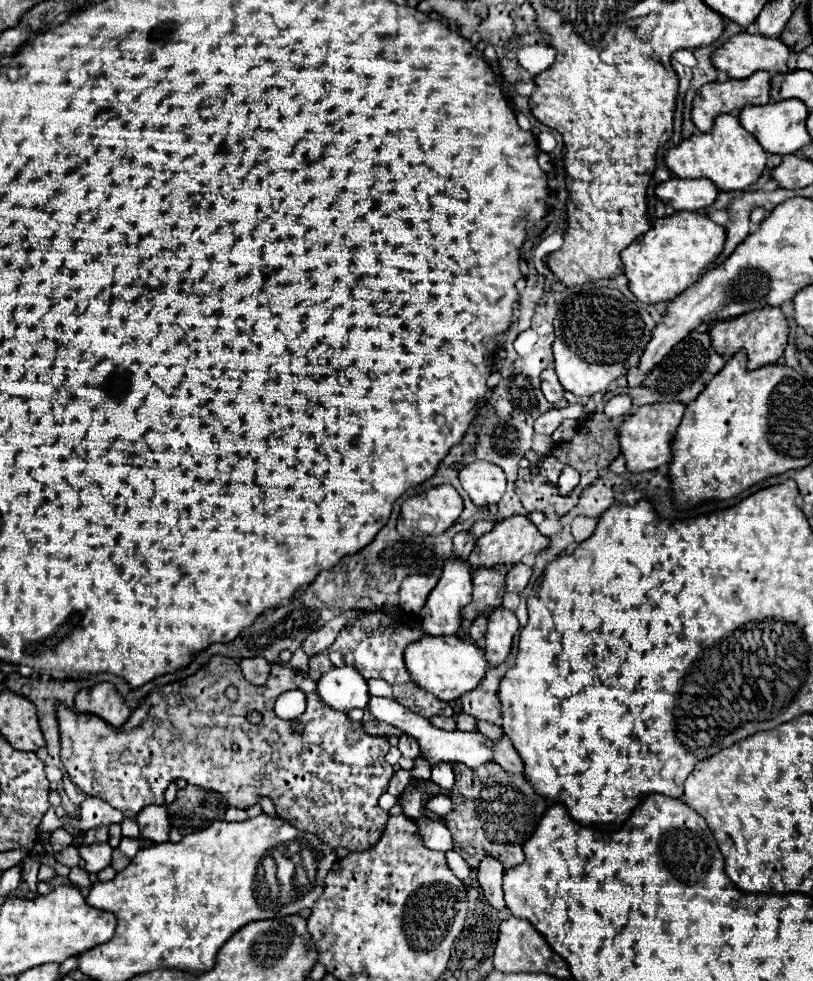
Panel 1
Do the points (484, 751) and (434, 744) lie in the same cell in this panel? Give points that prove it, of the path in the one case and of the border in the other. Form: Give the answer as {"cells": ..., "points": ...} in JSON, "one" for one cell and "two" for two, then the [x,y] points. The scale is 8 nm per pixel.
{"cells":"one","points":[[459,753]]}

